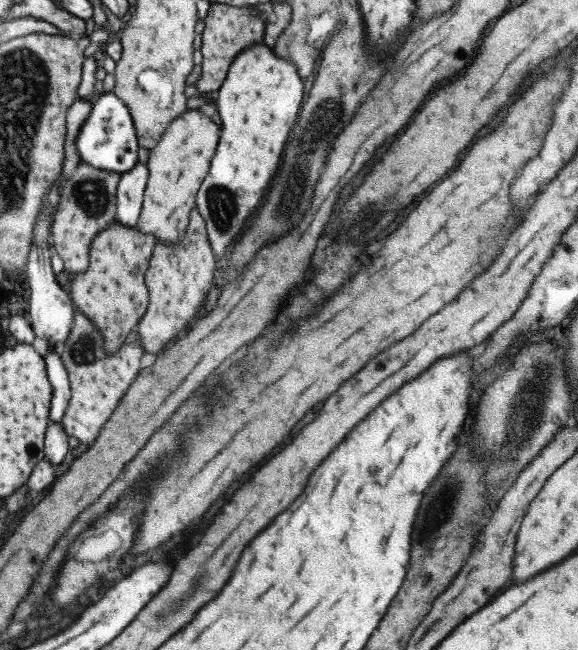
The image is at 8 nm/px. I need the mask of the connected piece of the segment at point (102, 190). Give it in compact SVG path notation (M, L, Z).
M78 161L72 177L64 182L58 194L58 205L50 224L49 243L60 256L64 270L71 276L88 267L89 243L93 236L115 222L116 184L119 177L119 173L99 170L85 161Z

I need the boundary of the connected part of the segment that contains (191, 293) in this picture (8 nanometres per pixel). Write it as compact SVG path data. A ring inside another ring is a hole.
M197 207L190 210L188 225L184 235L178 241L174 243L156 241L154 244L151 258L148 260L148 267L145 269L145 286L147 286L147 292L149 292L149 306L147 306L143 318L137 324L137 334L141 338L141 346L145 348L145 353L156 355L155 352L165 349L171 338L181 332L187 322L195 320L195 312L202 308L203 298L205 298L207 290L213 286L211 280L213 280L215 258L211 251L206 237L205 223Z

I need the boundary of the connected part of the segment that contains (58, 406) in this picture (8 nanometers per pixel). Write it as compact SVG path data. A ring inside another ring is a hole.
M47 348L47 352L43 354L42 359L44 360L45 373L51 389L49 418L53 422L59 422L61 416L64 416L63 412L65 412L65 408L68 406L70 397L68 376L61 360L51 348Z

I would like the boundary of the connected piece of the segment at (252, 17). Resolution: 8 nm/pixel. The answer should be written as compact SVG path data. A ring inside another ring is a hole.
M286 2L279 4L258 4L247 8L227 6L227 4L211 3L206 16L199 25L201 32L201 74L194 82L199 93L213 94L223 82L226 70L234 56L253 43L264 43L272 49L276 38L290 20L291 7Z

